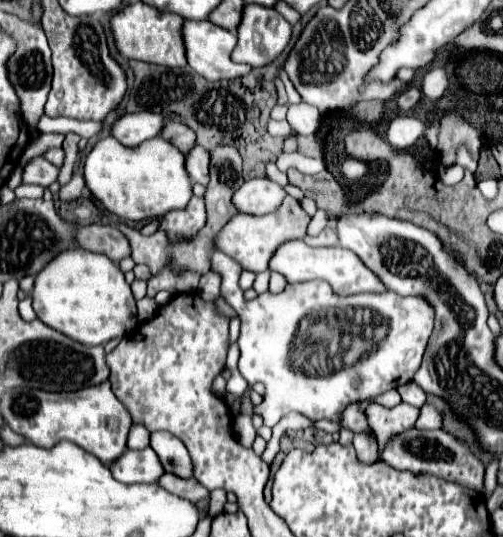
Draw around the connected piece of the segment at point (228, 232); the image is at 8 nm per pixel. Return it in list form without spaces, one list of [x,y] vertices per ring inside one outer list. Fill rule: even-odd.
[[[288,197],[286,201],[282,201],[282,207],[278,207],[278,211],[272,211],[270,215],[260,215],[260,217],[248,213],[234,215],[234,219],[230,219],[230,223],[226,223],[226,227],[222,227],[222,231],[214,237],[214,249],[232,255],[232,259],[238,261],[242,269],[260,273],[268,269],[268,261],[280,243],[290,239],[302,239],[306,235],[308,223],[310,217],[300,207],[300,203]]]

